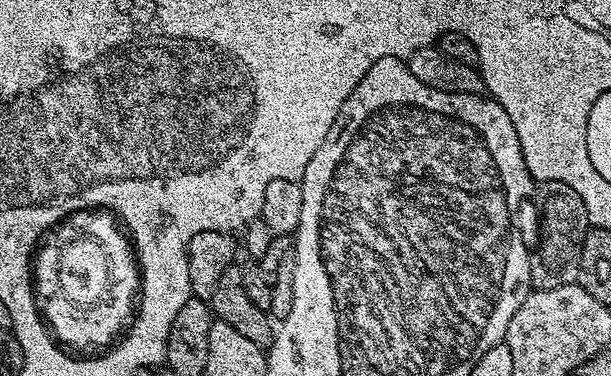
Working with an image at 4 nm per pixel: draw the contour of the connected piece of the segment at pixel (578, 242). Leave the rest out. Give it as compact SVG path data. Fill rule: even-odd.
M540 181L535 188L535 200L536 196L537 216L541 219L541 237L537 240L537 249L534 247L529 257L531 282L536 290L555 290L559 286L574 283L580 277L581 251L583 250L585 235L589 233L591 227L589 215L587 214L587 206L583 206L583 198L579 198L579 194L575 194L575 190L571 190L571 186L567 186L563 182Z

